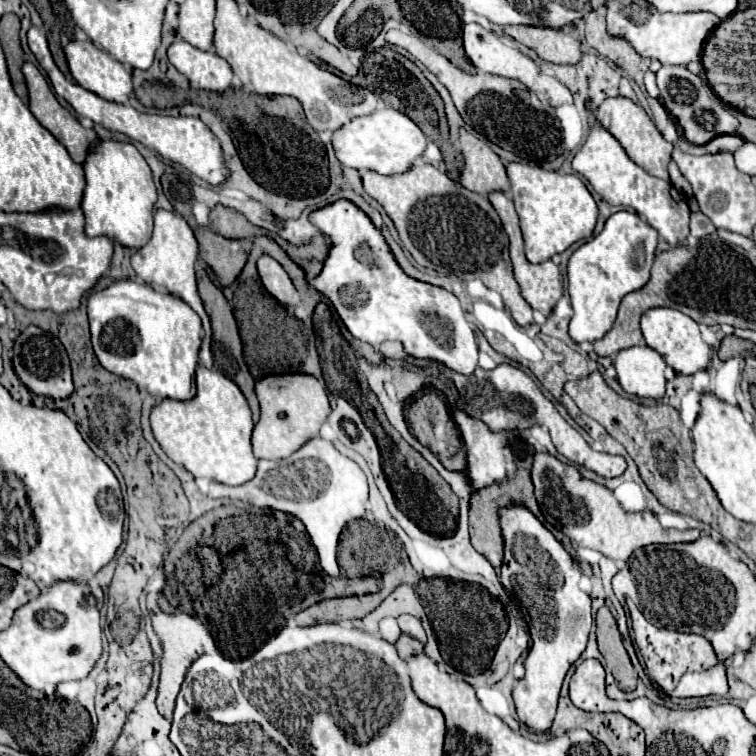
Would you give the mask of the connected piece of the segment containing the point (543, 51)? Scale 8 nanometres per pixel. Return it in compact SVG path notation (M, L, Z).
M504 26L504 32L536 50L536 54L554 64L572 64L580 60L580 42L564 32L562 28L540 28L540 26Z

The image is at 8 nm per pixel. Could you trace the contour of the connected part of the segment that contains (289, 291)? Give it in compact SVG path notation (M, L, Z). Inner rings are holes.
M262 254L258 258L258 274L266 292L272 298L276 298L282 306L298 306L300 298L296 294L296 288L292 286L284 268L272 256Z

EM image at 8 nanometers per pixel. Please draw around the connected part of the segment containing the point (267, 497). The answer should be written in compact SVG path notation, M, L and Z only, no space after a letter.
M320 436L310 438L290 458L276 462L260 460L254 478L246 484L224 486L212 480L200 480L198 486L210 498L238 498L258 508L274 508L300 518L318 550L324 572L330 576L340 576L336 555L340 532L350 520L364 518L364 500L368 498L368 482L360 466Z

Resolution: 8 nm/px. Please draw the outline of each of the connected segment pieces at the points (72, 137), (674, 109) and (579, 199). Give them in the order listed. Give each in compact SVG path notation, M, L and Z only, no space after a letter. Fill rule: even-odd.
M26 62L22 66L22 72L24 72L24 78L26 78L26 84L28 84L28 96L30 96L30 112L36 116L36 120L70 152L72 160L82 164L84 162L84 156L86 156L86 150L98 140L96 132L94 130L86 130L80 126L80 122L66 110L60 106L60 102L56 100L56 96L52 94L46 78L40 74L40 70L32 64L32 62Z
M664 64L656 72L656 82L660 96L664 100L664 106L670 110L678 126L682 128L684 138L690 144L706 144L718 134L734 134L736 132L736 118L732 116L732 108L724 106L718 98L710 96L708 86L702 82L700 76L692 74L686 66L668 66Z
M510 162L506 172L510 178L510 194L520 216L528 262L540 264L550 260L556 252L564 252L570 244L592 234L598 218L598 208L592 194L578 176L552 172L522 162Z

